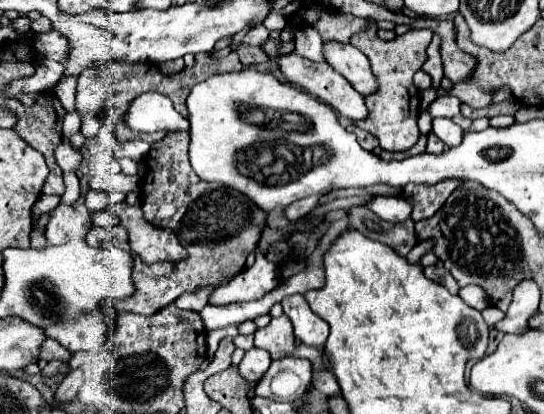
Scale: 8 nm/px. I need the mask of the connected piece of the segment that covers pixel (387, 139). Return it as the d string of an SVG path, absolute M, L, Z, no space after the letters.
M370 21L370 27L366 31L356 33L350 39L350 43L370 59L372 71L378 79L378 93L366 97L370 115L364 121L356 121L356 125L378 137L380 147L386 151L408 151L420 137L416 125L420 113L420 91L412 83L412 77L426 61L426 47L430 45L430 39L430 29L410 29L404 35L396 37L396 41L382 41L376 33L374 21Z

